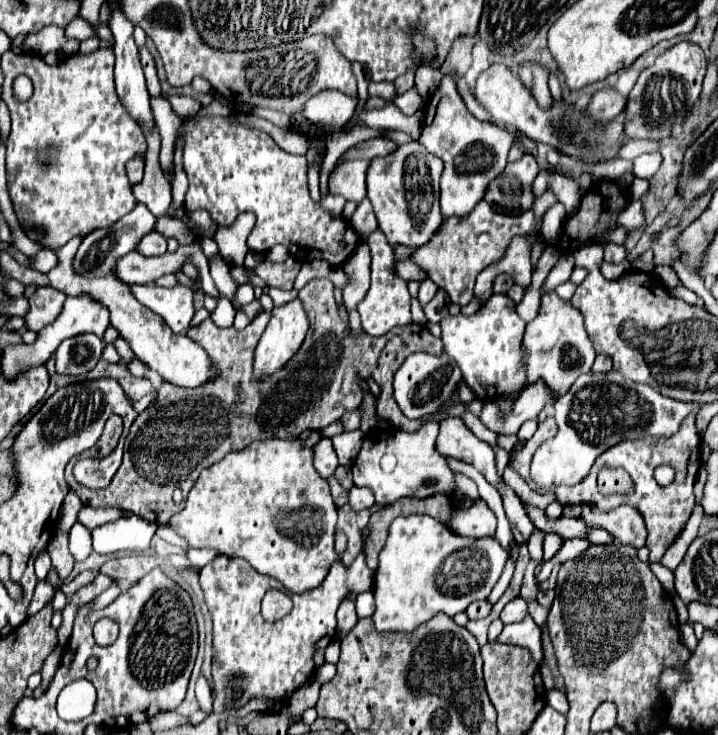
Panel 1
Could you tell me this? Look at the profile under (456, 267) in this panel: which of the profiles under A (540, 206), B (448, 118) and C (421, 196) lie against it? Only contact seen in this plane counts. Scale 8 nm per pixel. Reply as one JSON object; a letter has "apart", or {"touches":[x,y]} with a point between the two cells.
{"A":{"touches":[534,216]},"B":{"touches":[464,214]},"C":{"touches":[431,237]}}

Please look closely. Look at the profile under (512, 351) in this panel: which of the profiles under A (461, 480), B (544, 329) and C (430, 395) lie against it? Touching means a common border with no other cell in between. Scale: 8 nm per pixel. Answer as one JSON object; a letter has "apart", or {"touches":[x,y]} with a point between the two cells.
{"A":"apart","B":{"touches":[526,354]},"C":{"touches":[455,362]}}

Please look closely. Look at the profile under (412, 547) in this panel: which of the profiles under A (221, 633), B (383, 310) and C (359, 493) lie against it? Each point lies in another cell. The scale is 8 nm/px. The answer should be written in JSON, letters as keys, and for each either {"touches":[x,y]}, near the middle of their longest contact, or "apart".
{"A":{"touches":[372,580]},"B":"apart","C":"apart"}

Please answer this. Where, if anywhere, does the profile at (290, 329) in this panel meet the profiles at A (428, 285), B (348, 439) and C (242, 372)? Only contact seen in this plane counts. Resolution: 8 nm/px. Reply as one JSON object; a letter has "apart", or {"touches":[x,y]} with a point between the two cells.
{"A":"apart","B":"apart","C":{"touches":[257,343]}}

